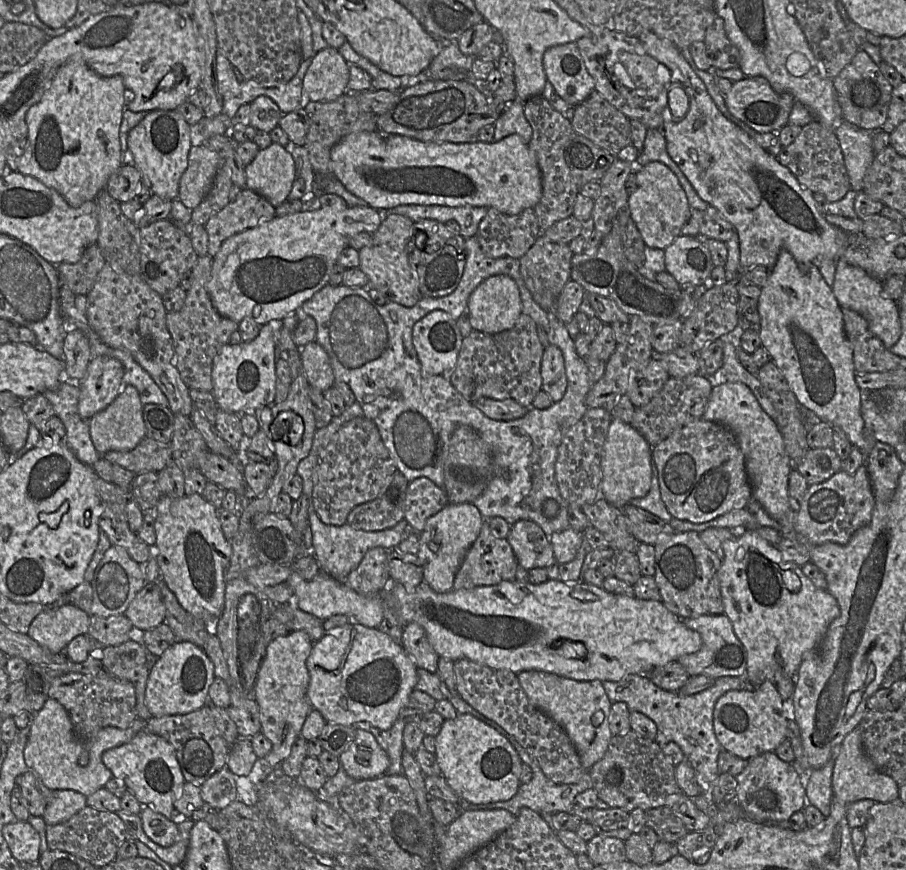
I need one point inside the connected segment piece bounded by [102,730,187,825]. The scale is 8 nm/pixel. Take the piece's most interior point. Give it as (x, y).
(148, 766)

